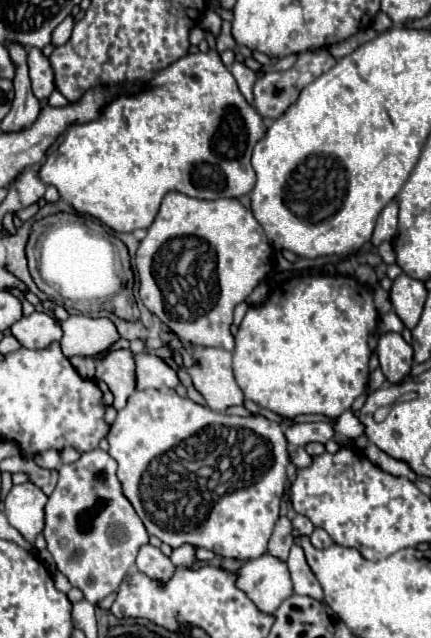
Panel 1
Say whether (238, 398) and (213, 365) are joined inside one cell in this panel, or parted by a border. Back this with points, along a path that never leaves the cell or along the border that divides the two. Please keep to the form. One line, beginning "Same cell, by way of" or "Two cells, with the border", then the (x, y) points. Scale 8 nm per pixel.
Same cell, by way of (228, 381)

